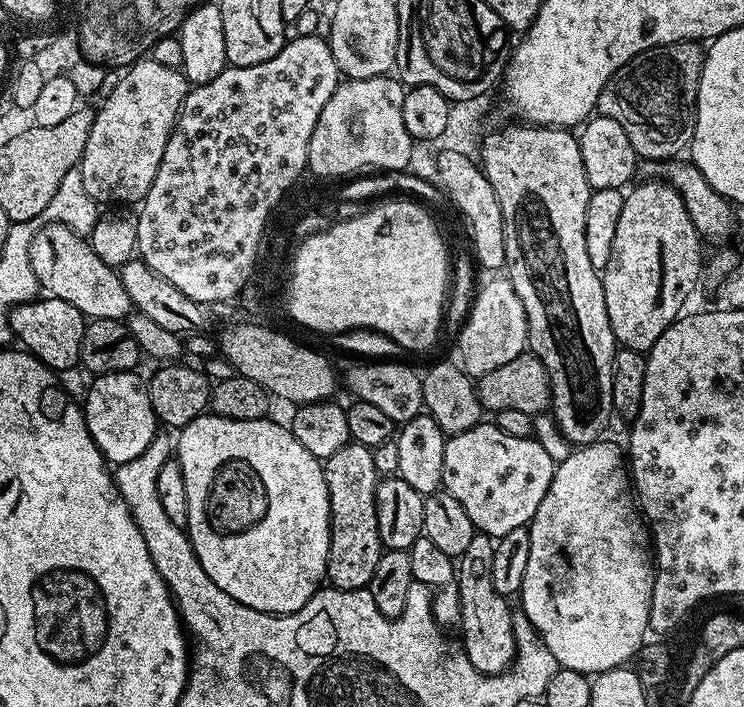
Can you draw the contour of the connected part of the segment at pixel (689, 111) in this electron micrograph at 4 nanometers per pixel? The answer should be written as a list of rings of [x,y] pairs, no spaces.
[[[695,40],[658,46],[626,62],[606,82],[596,103],[599,115],[614,118],[626,130],[637,157],[663,162],[679,157],[691,145],[704,54]]]

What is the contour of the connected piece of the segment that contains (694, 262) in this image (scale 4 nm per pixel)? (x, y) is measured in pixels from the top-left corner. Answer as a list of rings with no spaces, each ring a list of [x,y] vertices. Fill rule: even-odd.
[[[648,178],[640,183],[644,184],[638,185],[639,183],[637,183],[635,187],[631,189],[633,192],[631,193],[629,191],[627,195],[625,195],[622,215],[618,217],[618,227],[614,233],[614,250],[610,250],[610,262],[602,270],[602,279],[604,281],[604,297],[606,298],[606,314],[610,318],[610,326],[612,327],[612,333],[614,334],[617,345],[621,348],[638,350],[639,352],[647,354],[654,346],[654,342],[658,342],[658,338],[662,338],[664,331],[685,311],[684,303],[691,298],[692,291],[695,290],[696,283],[700,280],[700,267],[706,264],[706,256],[704,260],[704,252],[700,249],[700,244],[702,245],[700,231],[694,226],[694,222],[686,210],[686,202],[682,202],[680,192],[674,190],[670,185],[664,183],[664,181],[659,178]]]

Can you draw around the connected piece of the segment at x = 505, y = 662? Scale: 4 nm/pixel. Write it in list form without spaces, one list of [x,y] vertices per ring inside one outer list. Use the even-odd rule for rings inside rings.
[[[473,534],[470,546],[462,550],[458,558],[458,579],[456,589],[460,592],[460,619],[458,628],[464,631],[462,651],[483,676],[498,676],[507,672],[514,663],[517,655],[516,639],[512,633],[513,609],[508,609],[509,601],[494,590],[494,582],[490,578],[494,570],[494,550],[496,549],[493,537],[483,534]]]

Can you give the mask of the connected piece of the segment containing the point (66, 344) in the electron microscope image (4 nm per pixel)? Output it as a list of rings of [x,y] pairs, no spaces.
[[[45,295],[11,309],[8,320],[13,337],[20,339],[19,347],[31,352],[53,372],[63,374],[67,368],[80,364],[86,317],[78,310],[78,306],[70,306],[70,302],[62,302],[58,298]]]

